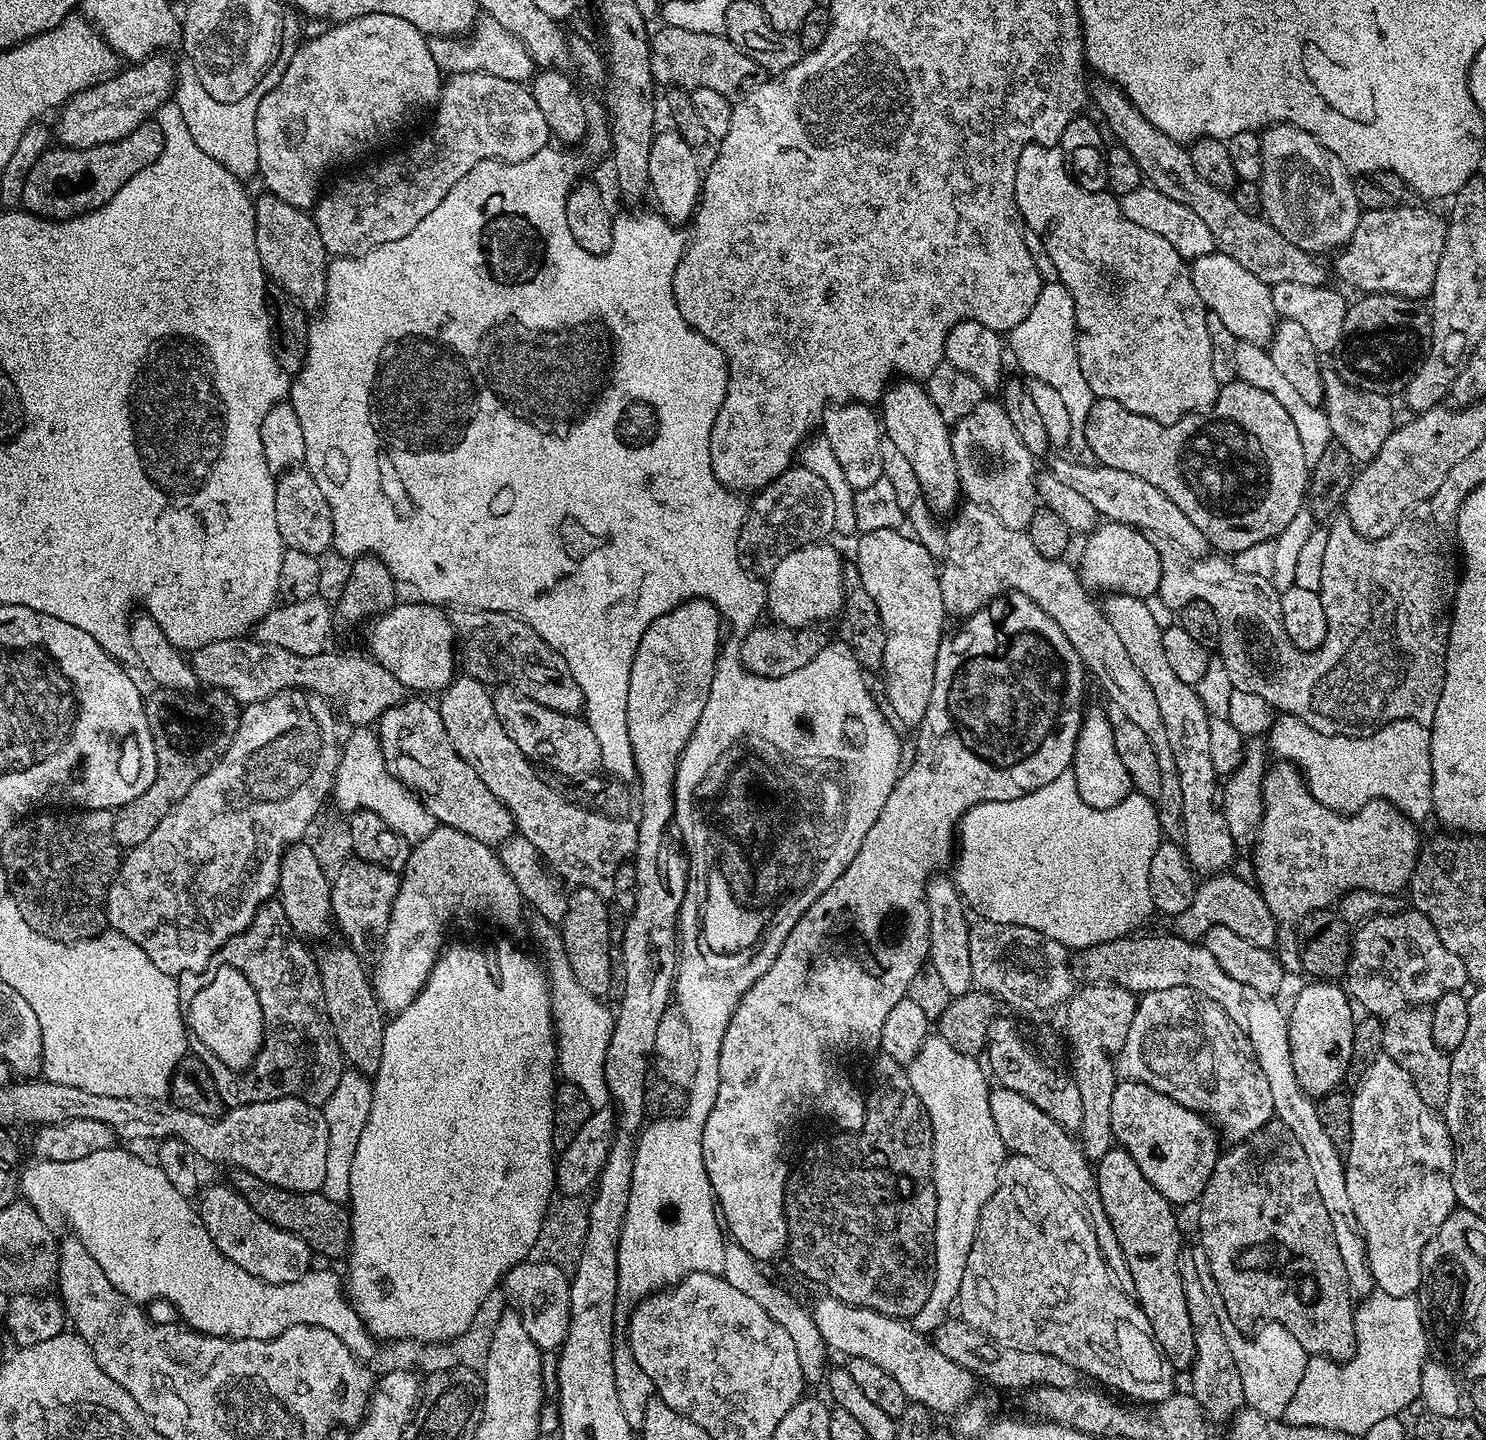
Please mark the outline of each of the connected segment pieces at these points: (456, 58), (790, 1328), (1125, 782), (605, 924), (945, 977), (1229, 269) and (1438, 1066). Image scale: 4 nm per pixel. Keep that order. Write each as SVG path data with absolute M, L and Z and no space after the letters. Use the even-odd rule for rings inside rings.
M487 14L481 15L477 19L476 27L472 29L467 39L433 36L429 39L428 45L430 54L434 54L434 62L444 74L489 72L498 78L506 78L510 82L519 84L531 81L534 75L532 56L526 50L526 46L518 37L510 34L510 30L506 30L506 26L502 26Z
M735 1242L725 1243L726 1258L722 1262L722 1275L726 1282L730 1282L730 1286L735 1286L742 1294L746 1294L749 1298L754 1298L754 1302L758 1302L758 1306L762 1306L762 1310L766 1310L766 1314L770 1314L770 1318L774 1318L774 1322L778 1322L778 1326L782 1326L782 1330L786 1330L786 1334L790 1334L790 1339L794 1341L794 1350L798 1350L798 1362L804 1371L805 1381L812 1382L820 1376L820 1370L824 1362L824 1352L826 1353L826 1345L822 1334L818 1334L818 1326L814 1322L811 1311L807 1307L796 1304L796 1300L792 1296L788 1296L776 1284L771 1284L760 1273L761 1265L758 1261L746 1254L746 1250L742 1250L742 1246L738 1246Z
M1089 707L1084 714L1084 720L1080 724L1080 733L1074 746L1074 758L1070 771L1074 774L1078 794L1086 806L1106 810L1110 806L1118 806L1127 796L1133 795L1134 789L1130 782L1130 774L1126 774L1126 766L1122 764L1122 758L1118 758L1118 750L1114 746L1114 724L1108 721L1108 716L1100 708Z
M576 888L567 897L568 909L564 921L558 925L564 939L566 954L569 955L570 967L574 978L589 994L604 998L612 991L610 986L610 922L608 914L610 904L601 893L589 888Z
M936 874L929 879L924 889L926 914L930 918L930 938L928 939L928 960L934 970L942 978L946 990L953 996L961 996L973 991L972 959L970 958L969 913L960 889L944 874ZM965 912L965 913L964 913ZM968 915L968 916L967 916Z
M1217 251L1191 261L1190 267L1198 298L1202 298L1209 312L1222 318L1223 325L1234 334L1236 340L1261 346L1271 341L1276 332L1278 317L1269 285L1254 278L1254 274L1250 274L1250 270L1244 269L1239 262L1234 262L1234 258Z
M1413 1006L1384 1020L1382 1046L1387 1055L1392 1056L1410 1074L1422 1102L1426 1106L1443 1109L1446 1098L1450 1098L1450 1070L1452 1057L1440 1049L1434 1034L1434 1018L1431 1007Z

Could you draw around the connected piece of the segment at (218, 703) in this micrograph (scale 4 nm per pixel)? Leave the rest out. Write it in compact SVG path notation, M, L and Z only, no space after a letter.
M153 687L151 691L152 693L147 693L144 702L144 713L148 719L150 734L154 738L156 777L150 790L146 790L146 794L138 794L138 798L134 798L134 802L122 806L115 813L114 834L121 849L124 850L142 846L142 842L146 842L146 838L150 838L150 834L154 834L154 830L158 830L158 822L162 822L162 818L166 818L166 814L170 814L172 807L178 802L182 802L182 798L186 798L186 794L190 794L190 786L194 786L194 782L198 782L198 778L202 778L202 774L211 770L220 761L222 754L226 754L226 750L230 750L230 742L234 742L234 734L238 734L240 725L241 704L230 694L217 688L201 691L198 696L200 700L195 700L198 699L195 695L176 692L174 689Z

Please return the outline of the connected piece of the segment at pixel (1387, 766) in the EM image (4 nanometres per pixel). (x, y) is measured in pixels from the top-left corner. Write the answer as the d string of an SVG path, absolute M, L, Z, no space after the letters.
M1280 714L1275 717L1271 735L1267 737L1268 747L1273 757L1286 760L1290 764L1295 764L1300 769L1300 773L1304 775L1304 783L1308 785L1308 789L1314 794L1314 798L1318 798L1318 802L1322 802L1322 806L1333 808L1334 811L1341 814L1351 814L1359 812L1362 806L1366 806L1372 800L1389 800L1391 804L1399 808L1412 820L1423 822L1427 816L1433 815L1432 810L1432 763L1430 762L1430 742L1432 740L1420 740L1420 724L1413 720L1395 720L1389 724L1383 724L1381 728L1371 732L1369 736L1327 736L1318 733L1306 724L1304 720L1300 720L1297 716Z

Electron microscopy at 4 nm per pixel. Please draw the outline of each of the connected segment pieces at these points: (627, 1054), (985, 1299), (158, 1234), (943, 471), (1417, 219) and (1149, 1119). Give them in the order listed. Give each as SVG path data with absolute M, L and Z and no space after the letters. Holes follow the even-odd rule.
M686 600L674 610L650 622L646 634L642 634L638 642L638 650L634 650L634 662L630 666L630 690L626 694L626 726L630 734L630 746L634 750L638 785L640 784L638 812L641 812L636 826L634 853L636 901L624 926L626 986L618 997L620 1009L616 1008L614 1012L612 1037L605 1056L605 1084L611 1099L620 1103L618 1128L621 1133L639 1133L645 1123L644 1077L650 1071L658 1021L664 1012L669 1011L668 999L673 999L674 981L678 976L678 921L684 897L688 895L690 864L681 841L674 835L676 767L680 764L680 755L694 732L694 726L698 724L707 695L710 694L717 652L722 645L720 628L722 629L720 612L711 600Z
M1012 1154L1005 1159L1004 1165L1000 1168L1000 1187L988 1199L980 1215L978 1230L974 1234L970 1254L966 1258L966 1274L962 1274L958 1316L959 1319L966 1321L971 1328L977 1328L984 1336L990 1337L991 1340L995 1340L1002 1346L1018 1348L1027 1352L1041 1352L1042 1354L1050 1354L1054 1358L1062 1358L1062 1362L1066 1362L1071 1368L1075 1368L1077 1373L1089 1372L1094 1379L1101 1380L1101 1382L1096 1382L1101 1385L1105 1384L1104 1386L1109 1389L1117 1388L1118 1391L1133 1396L1136 1399L1133 1401L1145 1402L1150 1406L1159 1404L1160 1401L1170 1398L1177 1391L1177 1373L1174 1371L1171 1362L1165 1358L1164 1351L1158 1346L1156 1336L1152 1333L1150 1318L1146 1318L1146 1314L1141 1310L1139 1303L1127 1291L1124 1293L1116 1286L1111 1275L1113 1276L1113 1273L1098 1250L1098 1242L1093 1236L1088 1217L1085 1216L1083 1208L1077 1204L1075 1198L1064 1189L1062 1182L1058 1182L1058 1178L1054 1178L1054 1174L1050 1174L1050 1170L1046 1170L1038 1162L1034 1162L1025 1156ZM1108 1360L1112 1360L1112 1364L1116 1364L1116 1368L1124 1368L1124 1372L1116 1372L1116 1376L1112 1376L1112 1368L1108 1368Z
M116 1151L90 1154L86 1158L78 1158L78 1162L50 1162L49 1160L37 1159L36 1164L30 1165L29 1168L27 1165L19 1173L19 1195L31 1204L32 1209L36 1211L41 1220L48 1222L51 1221L50 1219L64 1219L72 1227L69 1229L86 1246L86 1250L90 1252L94 1262L98 1262L98 1266L102 1266L102 1274L106 1274L106 1278L110 1278L110 1282L114 1282L116 1289L122 1294L126 1294L126 1298L137 1302L152 1299L169 1300L180 1311L181 1317L179 1316L179 1319L187 1327L196 1332L204 1332L207 1336L221 1336L223 1332L248 1332L248 1310L250 1308L244 1306L244 1278L246 1278L246 1273L242 1270L242 1266L230 1262L230 1258L226 1258L226 1254L222 1254L218 1250L218 1246L214 1246L214 1238L210 1238L197 1205L189 1197L178 1194L178 1190L174 1190L174 1182L170 1182L170 1178L166 1178L166 1174L162 1174L159 1164L155 1162L147 1164L140 1156L131 1156L128 1152Z
M907 378L893 383L882 401L882 428L890 441L910 460L918 478L920 495L935 514L957 511L962 500L958 466L954 462L950 425L938 414L938 406L930 402L930 394L923 383Z
M1408 207L1361 211L1350 242L1335 253L1335 279L1337 276L1360 294L1406 296L1414 301L1427 297L1434 286L1438 258L1442 258L1446 220L1424 208Z
M1120 1080L1110 1102L1110 1126L1115 1143L1125 1148L1134 1162L1138 1162L1138 1170L1146 1174L1146 1182L1150 1182L1150 1186L1154 1186L1162 1198L1169 1200L1173 1206L1195 1205L1199 1201L1222 1151L1221 1145L1216 1145L1218 1133L1215 1127L1201 1113L1174 1102L1174 1098L1166 1098L1166 1094L1158 1094L1158 1090L1150 1086L1133 1080Z

